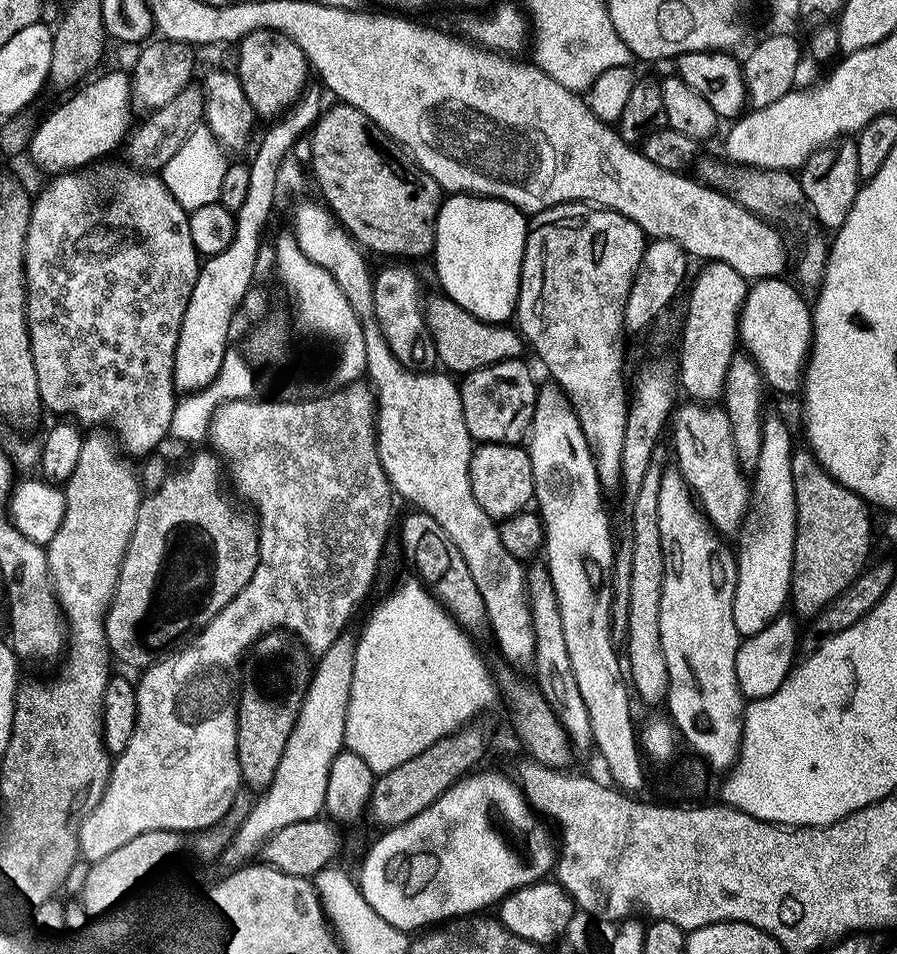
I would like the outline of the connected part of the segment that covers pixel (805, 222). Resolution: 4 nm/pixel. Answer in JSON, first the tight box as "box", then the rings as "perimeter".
{"box":[694,155,830,290],"perimeter":[[[701,155],[694,164],[694,169],[696,168],[694,176],[700,183],[723,192],[725,196],[731,196],[746,211],[753,212],[755,216],[761,216],[763,220],[767,220],[769,224],[775,224],[785,233],[809,231],[808,245],[804,248],[804,260],[796,264],[797,278],[795,279],[805,289],[806,287],[812,288],[811,290],[819,289],[824,283],[824,271],[828,265],[830,244],[825,233],[819,227],[814,226],[814,217],[800,185],[799,175],[769,168],[745,168],[743,164],[733,164],[719,155],[718,157],[703,156]]]}

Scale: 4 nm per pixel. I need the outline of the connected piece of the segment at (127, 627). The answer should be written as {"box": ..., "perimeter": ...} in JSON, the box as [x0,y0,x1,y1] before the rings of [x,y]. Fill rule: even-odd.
{"box":[104,451,260,670],"perimeter":[[[207,451],[194,453],[149,496],[147,493],[138,506],[134,530],[120,563],[116,588],[108,603],[108,613],[104,615],[104,633],[111,655],[135,670],[147,668],[158,654],[202,631],[244,589],[258,566],[260,530],[253,513],[224,493],[220,485],[222,461],[215,451]]]}

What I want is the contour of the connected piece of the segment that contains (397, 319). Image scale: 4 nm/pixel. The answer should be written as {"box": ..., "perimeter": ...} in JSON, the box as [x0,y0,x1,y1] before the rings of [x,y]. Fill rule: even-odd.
{"box":[372,262,438,370],"perimeter":[[[388,262],[381,272],[375,273],[372,281],[374,290],[374,314],[386,342],[393,354],[400,359],[400,363],[406,368],[413,370],[432,370],[437,367],[438,361],[435,352],[435,343],[432,340],[431,332],[425,320],[426,304],[421,298],[420,301],[420,280],[412,268],[407,268],[404,262]]]}

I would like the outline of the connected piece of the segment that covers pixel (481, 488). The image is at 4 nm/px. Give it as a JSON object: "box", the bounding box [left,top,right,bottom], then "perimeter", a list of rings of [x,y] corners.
{"box":[470,443,534,522],"perimeter":[[[477,443],[472,449],[470,458],[470,490],[474,494],[474,502],[486,510],[486,514],[497,522],[510,518],[514,514],[525,511],[534,500],[534,470],[530,466],[527,447],[520,444],[482,444]]]}

